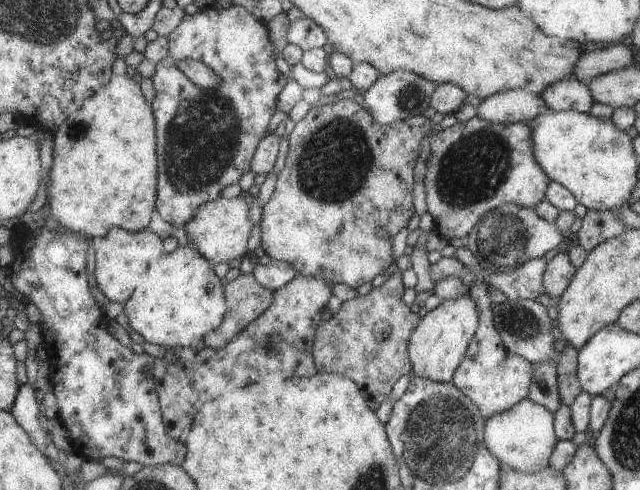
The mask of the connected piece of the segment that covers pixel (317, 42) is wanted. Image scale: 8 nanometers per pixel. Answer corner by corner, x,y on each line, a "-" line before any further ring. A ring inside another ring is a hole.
306,16
289,21
288,30
286,31
288,44
297,45
302,51
312,48
326,48
328,39
325,31

